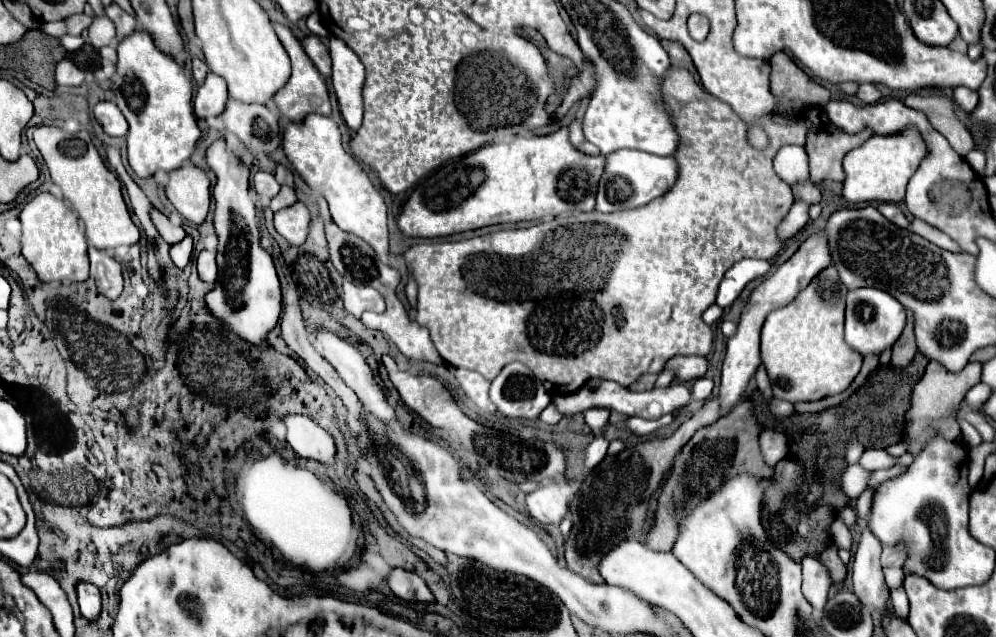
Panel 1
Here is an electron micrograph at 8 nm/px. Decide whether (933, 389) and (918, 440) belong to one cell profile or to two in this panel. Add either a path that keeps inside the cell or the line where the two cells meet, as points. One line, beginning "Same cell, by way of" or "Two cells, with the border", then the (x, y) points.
Same cell, by way of (924, 415)

